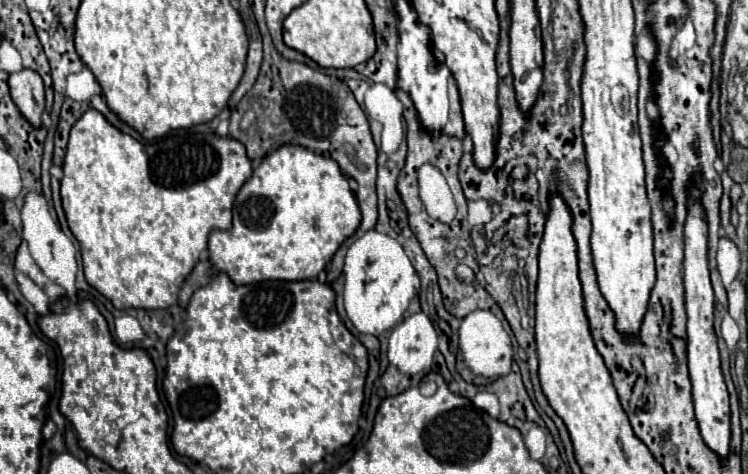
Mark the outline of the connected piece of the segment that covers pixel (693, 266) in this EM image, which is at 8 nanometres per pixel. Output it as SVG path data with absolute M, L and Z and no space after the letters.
M695 200L689 206L687 222L685 222L685 302L687 302L687 354L689 354L689 378L691 378L691 394L695 406L695 418L701 430L703 442L721 458L729 456L729 440L731 440L731 412L729 412L729 392L721 374L719 364L719 348L717 336L713 332L713 288L709 282L707 268L707 224L705 214L699 202Z

